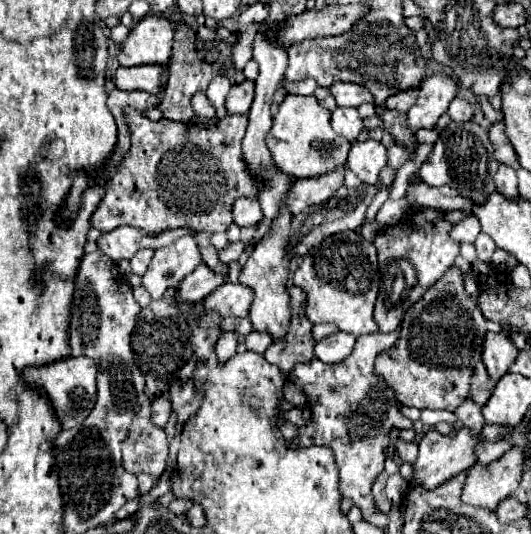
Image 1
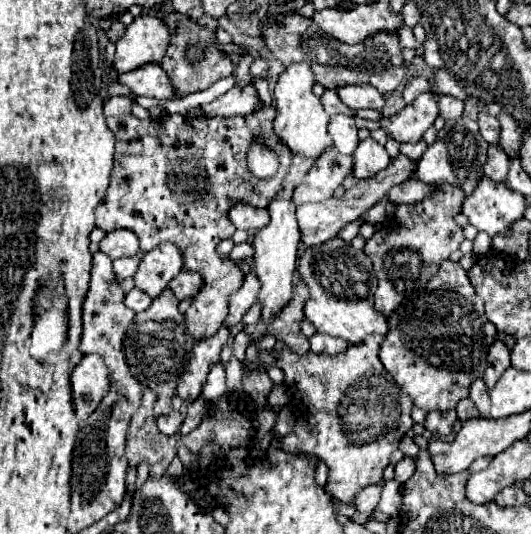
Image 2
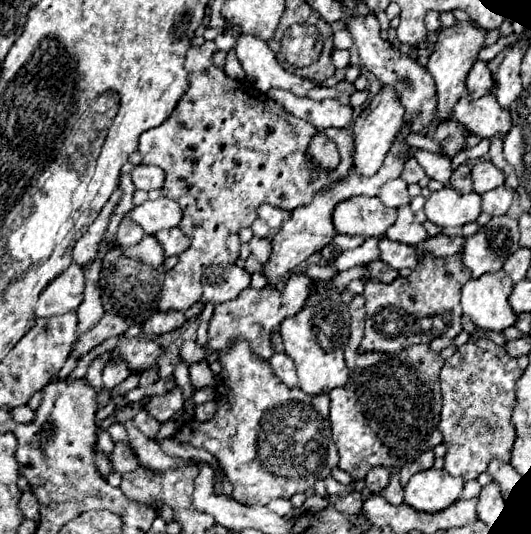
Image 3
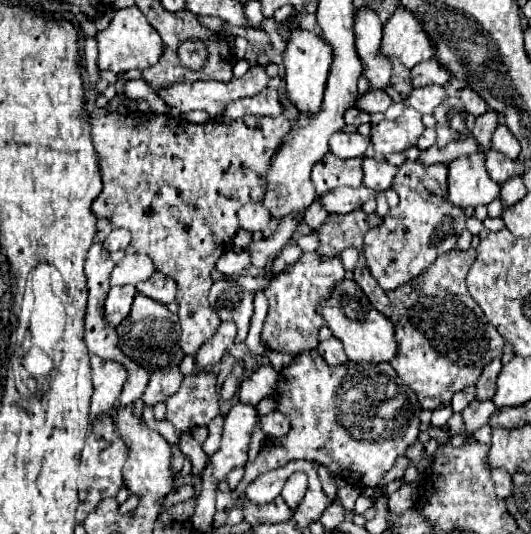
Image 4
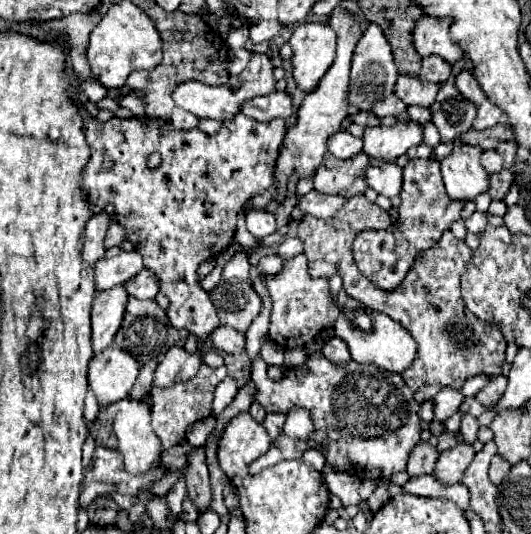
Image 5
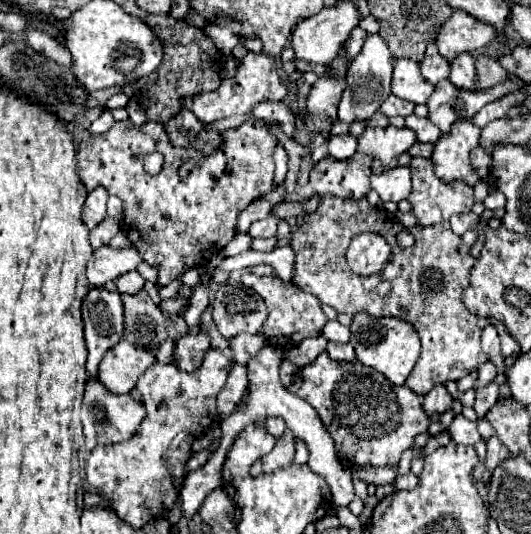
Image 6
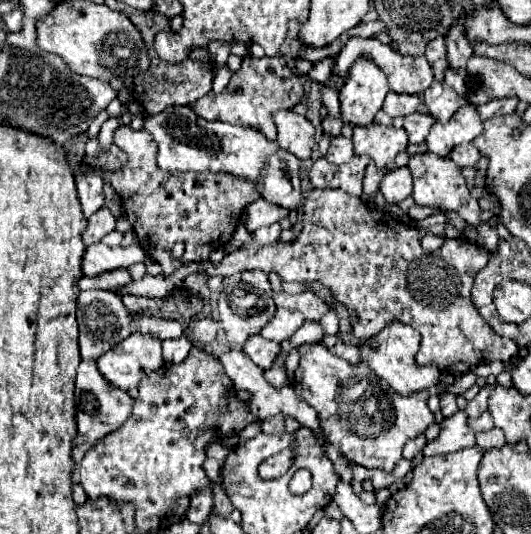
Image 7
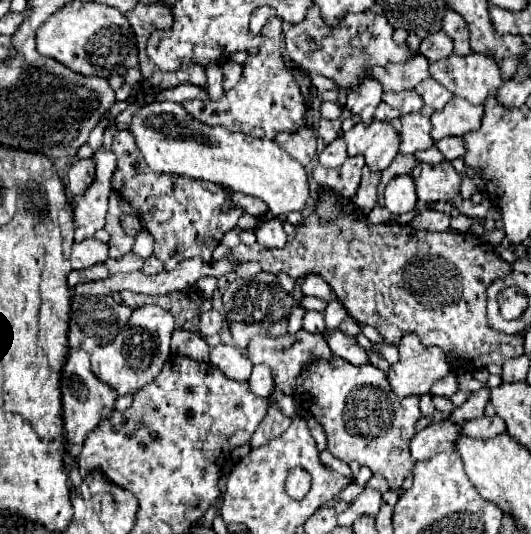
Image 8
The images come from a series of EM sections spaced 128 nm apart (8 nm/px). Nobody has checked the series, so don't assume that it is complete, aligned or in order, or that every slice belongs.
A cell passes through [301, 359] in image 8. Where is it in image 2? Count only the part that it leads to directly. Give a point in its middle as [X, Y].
[207, 351]

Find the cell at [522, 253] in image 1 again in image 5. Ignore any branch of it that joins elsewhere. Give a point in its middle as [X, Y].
[465, 180]

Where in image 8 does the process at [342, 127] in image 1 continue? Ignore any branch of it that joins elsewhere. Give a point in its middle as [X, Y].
[333, 156]

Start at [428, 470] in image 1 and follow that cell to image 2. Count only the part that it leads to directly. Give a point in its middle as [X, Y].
[480, 437]

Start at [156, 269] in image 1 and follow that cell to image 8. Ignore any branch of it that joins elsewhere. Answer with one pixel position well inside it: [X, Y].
[91, 252]

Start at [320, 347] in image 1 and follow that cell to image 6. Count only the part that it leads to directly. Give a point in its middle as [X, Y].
[340, 352]

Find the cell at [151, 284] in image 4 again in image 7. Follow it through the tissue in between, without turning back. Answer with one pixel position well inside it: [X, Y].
[113, 280]

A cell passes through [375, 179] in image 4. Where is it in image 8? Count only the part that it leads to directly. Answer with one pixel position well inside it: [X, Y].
[401, 197]

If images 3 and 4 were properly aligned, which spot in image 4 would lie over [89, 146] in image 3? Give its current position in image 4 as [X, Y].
[53, 243]

